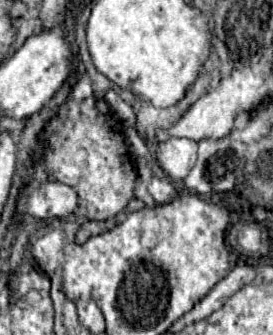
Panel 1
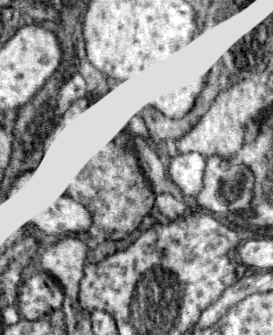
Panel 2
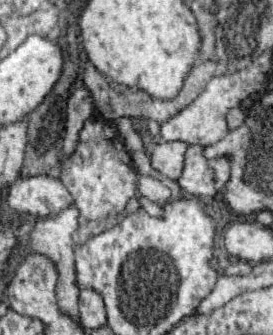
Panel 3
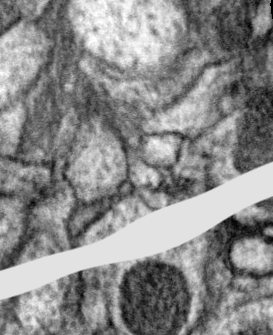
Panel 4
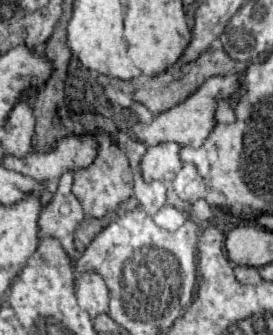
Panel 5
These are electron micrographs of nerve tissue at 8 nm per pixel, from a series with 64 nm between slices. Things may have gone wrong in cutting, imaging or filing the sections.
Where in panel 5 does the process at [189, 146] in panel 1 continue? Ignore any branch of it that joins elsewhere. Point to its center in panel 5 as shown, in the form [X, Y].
[161, 164]

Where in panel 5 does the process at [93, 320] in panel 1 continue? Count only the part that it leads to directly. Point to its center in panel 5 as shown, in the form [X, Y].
[92, 295]

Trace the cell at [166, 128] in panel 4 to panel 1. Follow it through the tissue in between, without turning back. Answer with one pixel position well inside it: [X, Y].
[213, 116]

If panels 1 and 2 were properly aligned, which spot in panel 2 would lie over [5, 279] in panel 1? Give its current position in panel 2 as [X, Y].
[15, 290]

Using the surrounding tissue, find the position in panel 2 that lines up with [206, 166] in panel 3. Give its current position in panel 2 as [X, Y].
[221, 184]

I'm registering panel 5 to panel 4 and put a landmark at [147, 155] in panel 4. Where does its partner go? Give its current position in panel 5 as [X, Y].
[152, 168]

